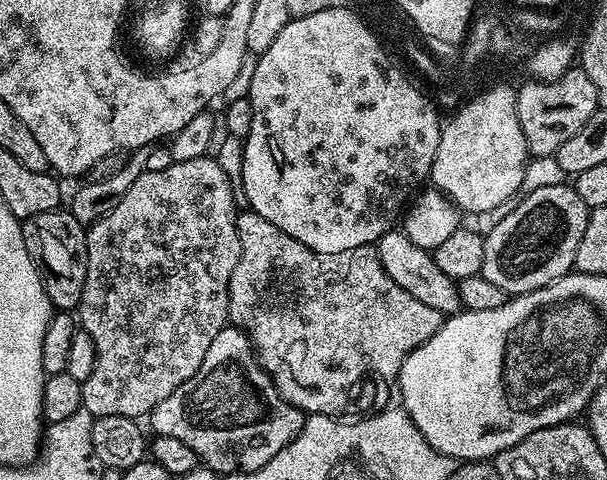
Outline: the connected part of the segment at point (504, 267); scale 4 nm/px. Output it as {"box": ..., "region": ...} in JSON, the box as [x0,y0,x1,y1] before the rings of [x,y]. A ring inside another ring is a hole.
{"box":[480,185,590,295],"region":[[[540,185],[533,193],[527,193],[525,192],[516,201],[514,211],[510,211],[510,215],[506,215],[506,219],[502,219],[502,223],[498,223],[498,227],[494,227],[494,231],[490,231],[484,237],[480,276],[490,279],[490,283],[494,283],[509,295],[519,295],[541,289],[554,283],[559,277],[565,277],[567,273],[573,272],[576,263],[574,251],[578,251],[578,243],[582,243],[582,235],[586,231],[590,212],[588,206],[582,203],[582,199],[578,199],[575,188],[569,186],[567,189],[564,185]],[[548,203],[552,203],[564,211],[564,215],[568,219],[568,233],[564,235],[564,243],[562,243],[560,251],[556,253],[556,257],[546,267],[540,267],[540,269],[532,271],[532,275],[526,275],[526,259],[524,259],[524,243],[528,243],[526,241],[526,237],[528,237],[526,235],[526,231],[528,231],[526,217],[536,207],[542,207]]]}

